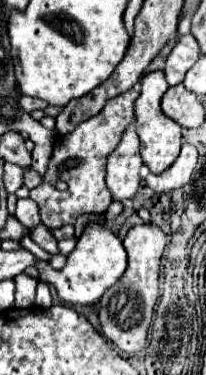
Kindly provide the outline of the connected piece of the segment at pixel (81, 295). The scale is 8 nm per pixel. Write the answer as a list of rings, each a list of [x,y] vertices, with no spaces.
[[[89,223],[83,231],[83,235],[77,241],[77,247],[73,253],[67,255],[67,265],[61,271],[51,269],[49,263],[37,261],[39,277],[45,283],[55,285],[59,297],[69,305],[93,305],[99,301],[99,297],[113,285],[117,279],[121,279],[123,271],[127,269],[127,253],[123,249],[121,239],[103,223]]]

